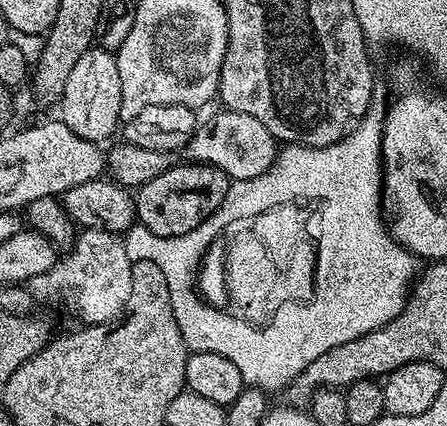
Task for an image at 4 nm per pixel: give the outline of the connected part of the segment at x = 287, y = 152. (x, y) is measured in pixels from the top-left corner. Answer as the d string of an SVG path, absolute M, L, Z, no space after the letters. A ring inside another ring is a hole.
M369 108L341 141L320 149L312 145L284 144L276 152L269 171L253 179L232 181L221 207L217 207L205 223L193 227L193 231L185 231L185 235L153 235L153 231L138 223L127 230L123 241L129 259L157 263L157 267L161 267L165 283L169 283L169 303L173 303L181 339L185 339L190 352L213 351L225 355L225 359L230 359L237 371L241 371L244 386L283 391L313 363L313 359L321 359L325 351L349 343L349 339L357 339L377 327L385 327L385 323L401 315L417 277L417 258L391 236L381 216L381 198L385 193L384 116L382 108ZM287 197L323 197L323 218L317 221L317 228L323 232L323 253L319 253L315 268L319 301L304 309L296 307L279 313L272 329L251 335L257 337L257 341L225 341L225 331L217 331L217 339L207 337L205 307L197 305L189 291L189 285L197 284L193 271L199 271L203 263L208 251L205 243L214 246L219 233L227 233L227 221L231 221L231 217L244 217L275 201L287 201Z

